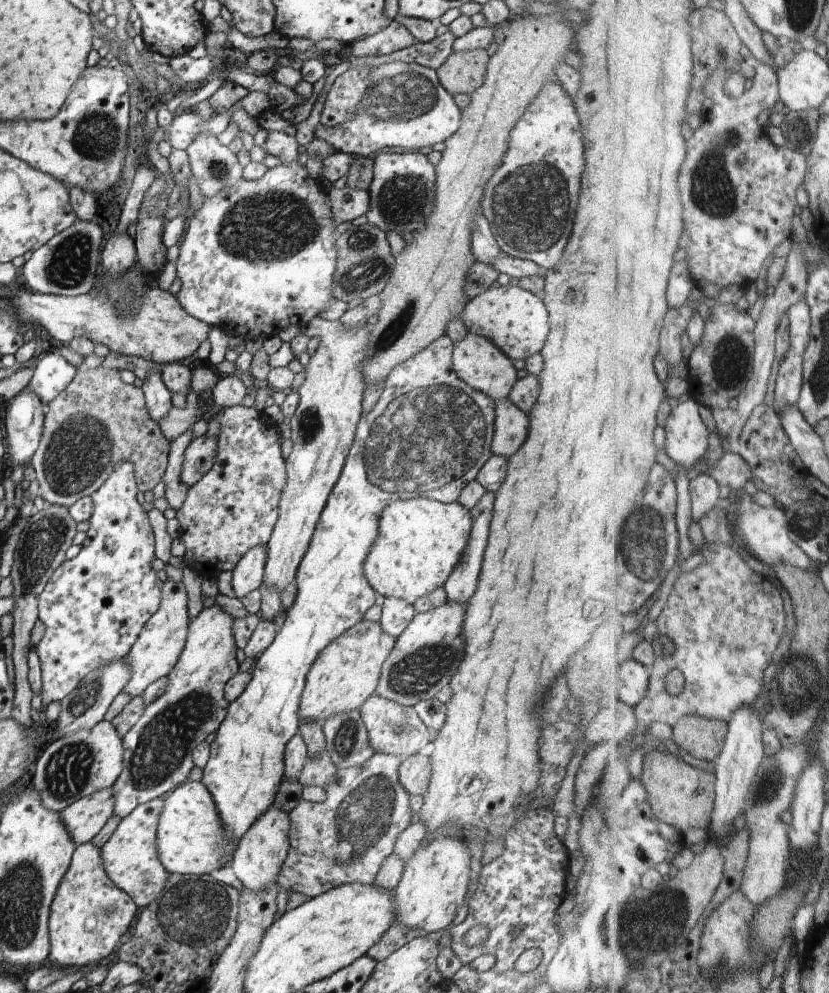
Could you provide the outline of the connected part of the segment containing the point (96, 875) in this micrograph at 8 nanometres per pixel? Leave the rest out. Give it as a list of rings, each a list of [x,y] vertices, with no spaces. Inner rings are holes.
[[[92,842],[75,846],[66,874],[58,885],[49,912],[50,954],[47,963],[75,971],[104,960],[116,948],[122,934],[138,914],[138,906],[112,884],[102,864],[100,847]]]

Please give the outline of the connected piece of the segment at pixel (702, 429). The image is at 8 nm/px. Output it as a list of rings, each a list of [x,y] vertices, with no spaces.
[[[694,398],[679,403],[667,420],[668,455],[679,465],[692,468],[708,455],[712,430],[702,416],[702,403]]]

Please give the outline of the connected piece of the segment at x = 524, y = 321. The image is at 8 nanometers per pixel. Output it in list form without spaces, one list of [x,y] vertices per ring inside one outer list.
[[[517,286],[488,288],[465,304],[461,318],[467,332],[484,336],[501,348],[512,360],[525,360],[544,348],[548,336],[548,309],[540,297]]]

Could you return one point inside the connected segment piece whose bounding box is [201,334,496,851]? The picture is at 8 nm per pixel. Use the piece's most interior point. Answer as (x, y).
(430, 433)

